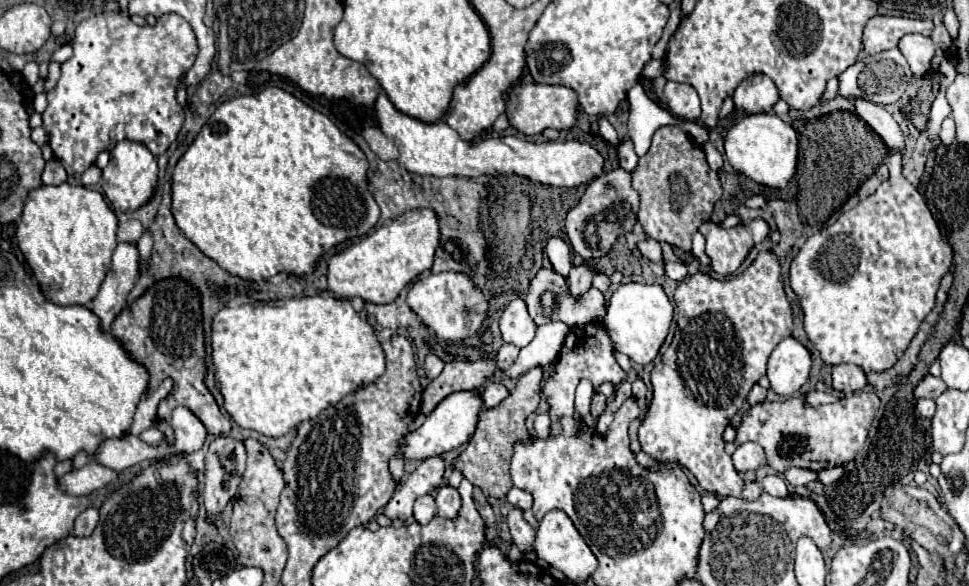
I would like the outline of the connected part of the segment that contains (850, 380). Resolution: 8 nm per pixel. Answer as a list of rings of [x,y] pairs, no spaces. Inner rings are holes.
[[[837,364],[833,368],[833,388],[839,392],[861,390],[867,384],[865,372],[855,364]]]

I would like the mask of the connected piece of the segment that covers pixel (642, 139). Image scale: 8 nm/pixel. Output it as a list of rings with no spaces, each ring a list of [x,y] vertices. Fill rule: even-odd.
[[[635,84],[629,94],[629,136],[635,144],[635,152],[645,156],[655,130],[669,124],[679,124],[679,120],[659,104],[655,104],[643,90],[641,84]]]

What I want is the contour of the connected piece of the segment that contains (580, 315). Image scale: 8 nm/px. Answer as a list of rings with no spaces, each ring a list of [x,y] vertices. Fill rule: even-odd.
[[[541,268],[537,272],[537,276],[531,280],[529,290],[525,294],[525,304],[527,304],[529,314],[537,326],[559,320],[559,322],[565,322],[567,326],[575,328],[579,324],[589,324],[591,320],[603,320],[605,318],[605,298],[599,290],[591,288],[579,302],[575,302],[569,294],[567,280],[563,276],[559,276],[555,270],[547,270],[547,268]]]

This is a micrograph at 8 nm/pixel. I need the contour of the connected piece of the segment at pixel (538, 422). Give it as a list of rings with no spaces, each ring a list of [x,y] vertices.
[[[543,410],[543,412],[537,414],[533,428],[535,428],[535,434],[537,434],[539,438],[547,438],[547,436],[549,436],[549,430],[551,430],[551,416],[549,416],[547,410]]]

